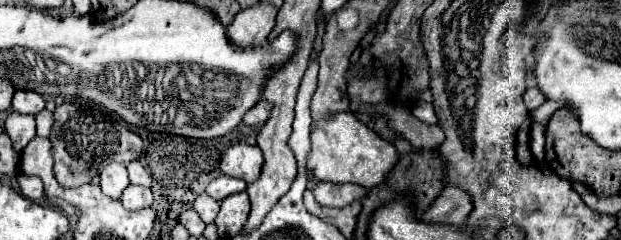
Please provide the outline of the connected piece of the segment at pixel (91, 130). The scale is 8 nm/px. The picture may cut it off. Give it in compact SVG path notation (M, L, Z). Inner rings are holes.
M65 102L57 106L53 116L55 116L51 132L51 142L53 142L51 154L55 160L53 170L55 178L63 188L97 184L99 174L105 166L113 162L129 164L133 160L139 160L143 154L141 138L135 132L131 132L121 118L103 112L103 108L95 106L93 102Z

